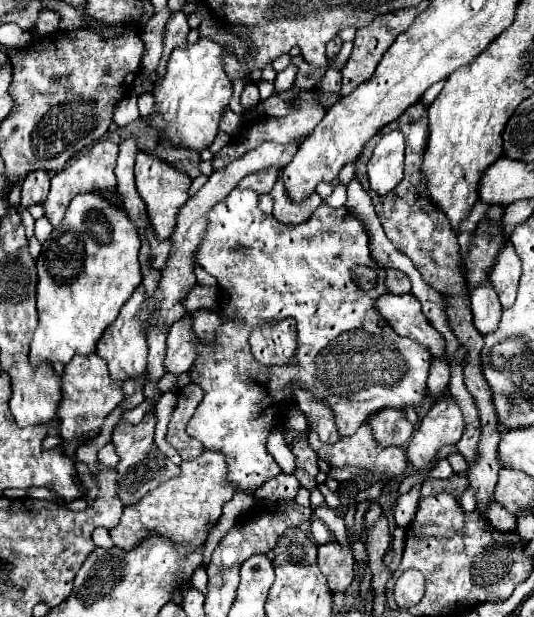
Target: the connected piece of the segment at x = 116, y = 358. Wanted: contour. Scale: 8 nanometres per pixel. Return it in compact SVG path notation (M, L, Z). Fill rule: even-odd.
M134 292L130 296L130 300L122 306L116 322L110 328L106 328L106 332L102 334L102 338L96 344L96 354L108 362L108 370L110 370L112 380L124 382L130 378L138 378L146 370L146 356L148 356L146 334L142 332L142 326L136 322L136 310L140 310L142 302L144 302L144 294Z

